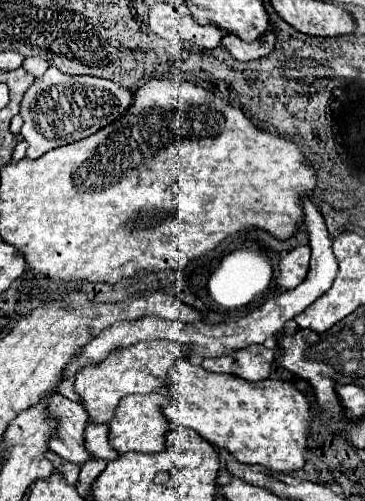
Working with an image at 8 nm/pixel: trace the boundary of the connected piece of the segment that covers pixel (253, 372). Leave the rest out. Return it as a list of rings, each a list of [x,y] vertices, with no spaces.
[[[249,345],[247,349],[239,349],[237,353],[229,353],[215,359],[203,359],[201,367],[215,373],[239,375],[247,381],[261,381],[269,377],[273,357],[273,351],[265,345]]]

